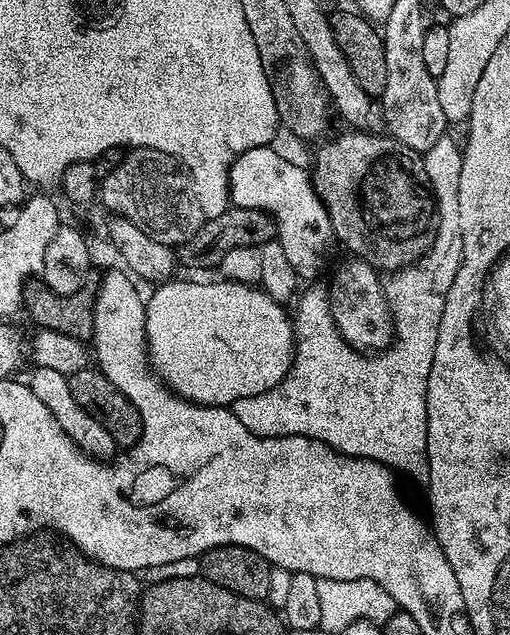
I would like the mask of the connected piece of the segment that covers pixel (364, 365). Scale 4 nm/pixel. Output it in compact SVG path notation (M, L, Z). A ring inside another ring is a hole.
M435 234L437 248L431 246L431 250L425 256L420 256L414 264L408 264L388 277L384 285L385 297L389 303L389 311L393 313L395 325L395 339L388 348L381 349L376 354L366 354L358 352L356 348L350 346L348 342L339 334L339 330L333 321L333 315L329 309L329 293L324 287L309 288L296 297L297 313L292 313L293 321L293 364L289 368L288 374L271 390L267 390L258 396L251 398L239 398L231 406L231 411L247 430L251 430L256 436L310 436L312 440L321 440L327 446L331 446L336 452L341 452L345 456L366 456L368 460L378 460L386 468L402 477L410 476L415 483L421 486L429 483L429 459L427 458L427 378L431 374L431 362L435 362L435 338L439 338L439 318L443 318L443 302L447 302L447 290L451 290L451 282L455 282L455 274L459 274L459 266L463 258L463 234L460 236L438 236Z

